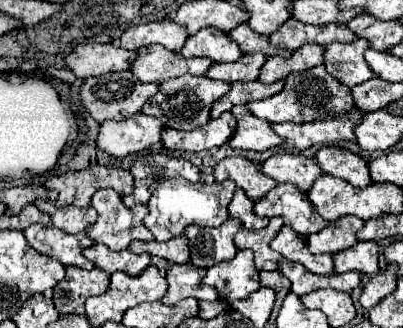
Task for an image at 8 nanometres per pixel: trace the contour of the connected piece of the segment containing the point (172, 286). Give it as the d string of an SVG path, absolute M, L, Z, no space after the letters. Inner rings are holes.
M191 262L187 264L173 264L167 270L167 294L163 296L163 304L173 306L183 298L197 298L197 300L209 300L215 302L217 300L217 290L213 290L213 286L205 286L203 284L203 276L205 270L195 268Z

